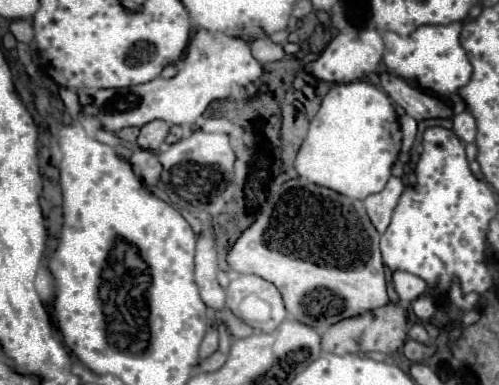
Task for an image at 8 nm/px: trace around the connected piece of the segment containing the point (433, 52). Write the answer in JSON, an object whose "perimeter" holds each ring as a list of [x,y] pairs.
{"perimeter":[[[461,23],[423,25],[409,37],[399,37],[397,33],[387,31],[383,35],[385,39],[383,63],[387,65],[387,69],[393,69],[399,77],[405,77],[407,81],[417,81],[421,89],[441,93],[441,95],[455,93],[471,79],[471,63],[467,59],[467,53],[461,47],[459,29]]]}

